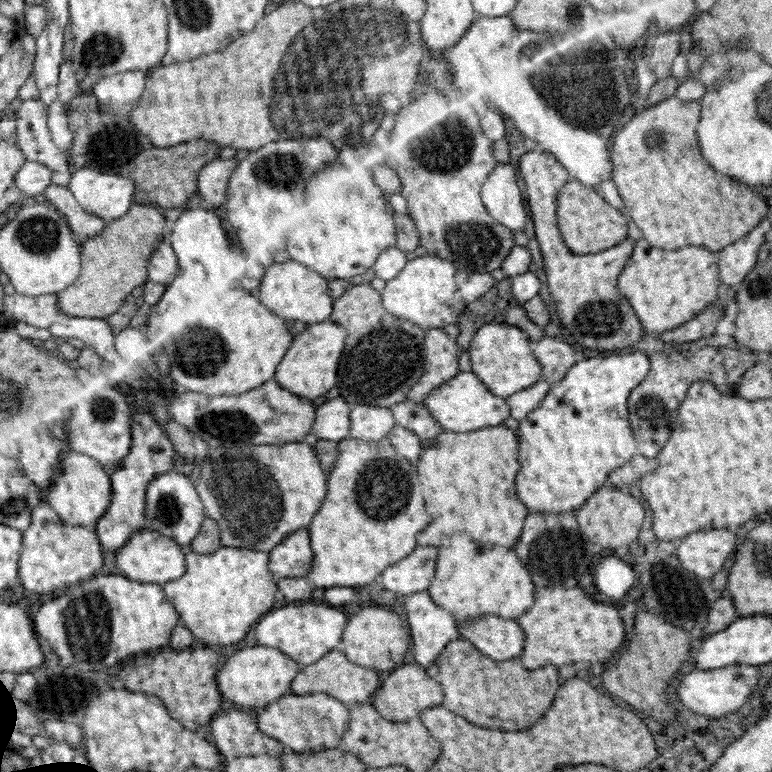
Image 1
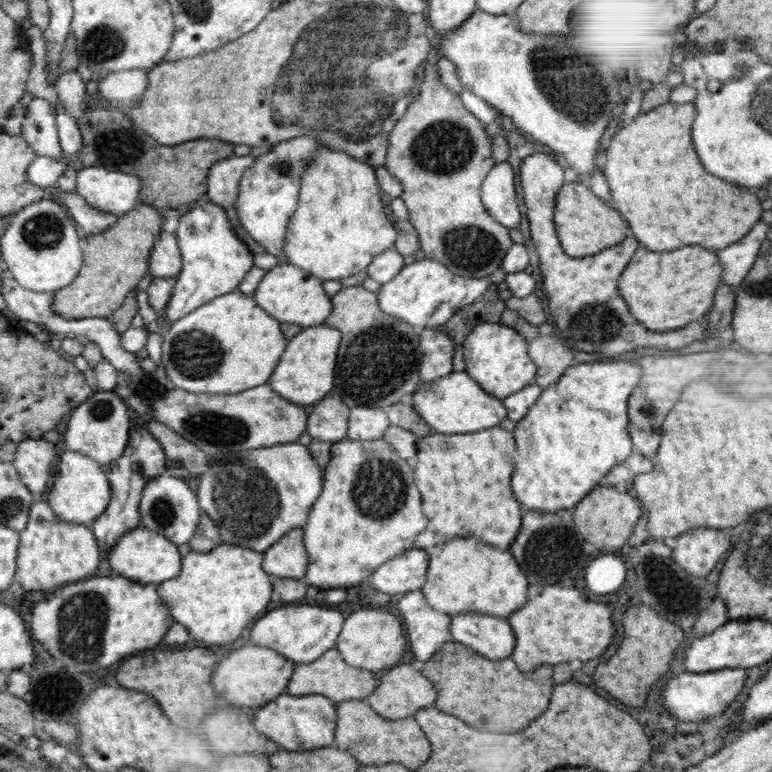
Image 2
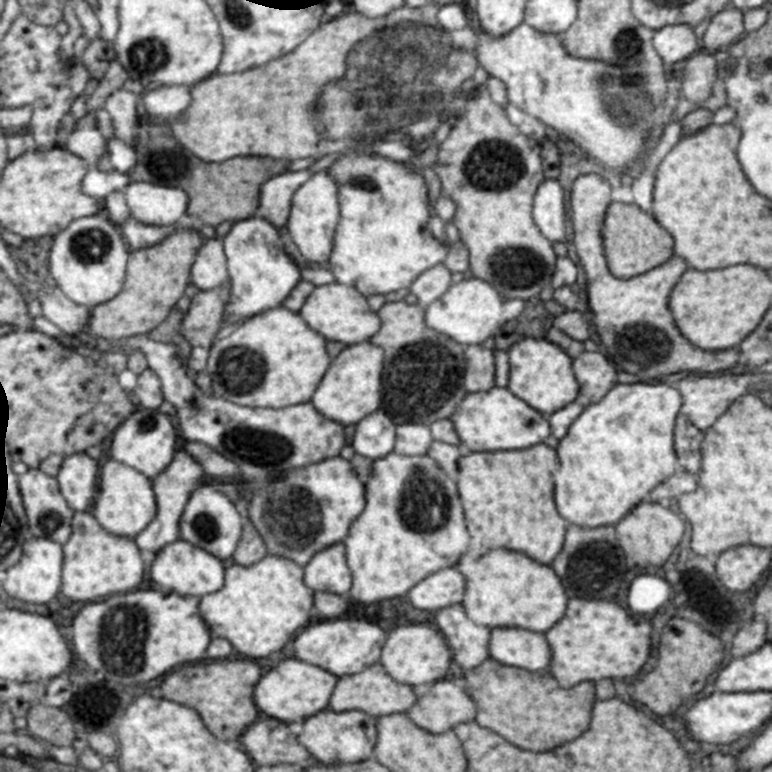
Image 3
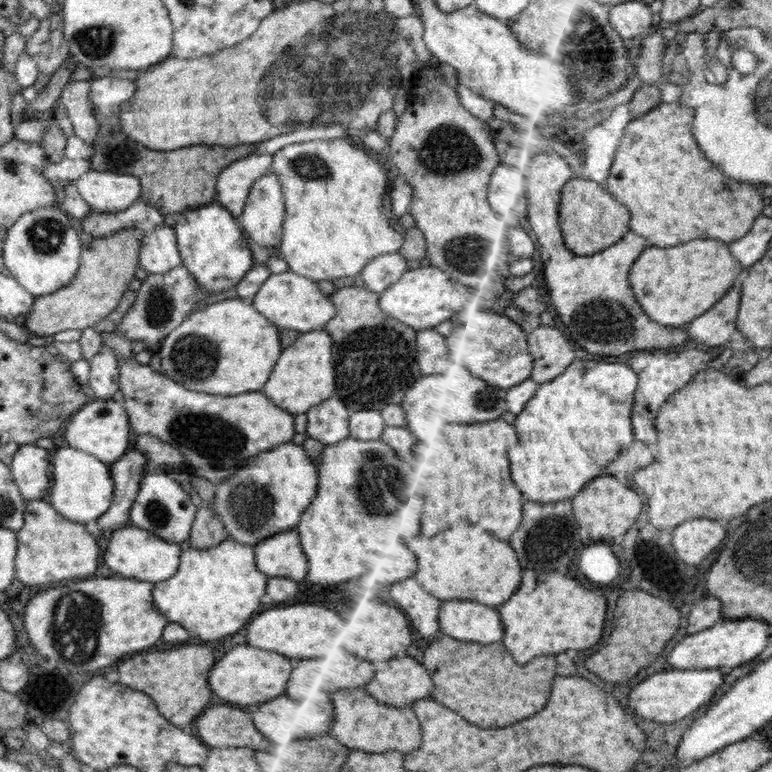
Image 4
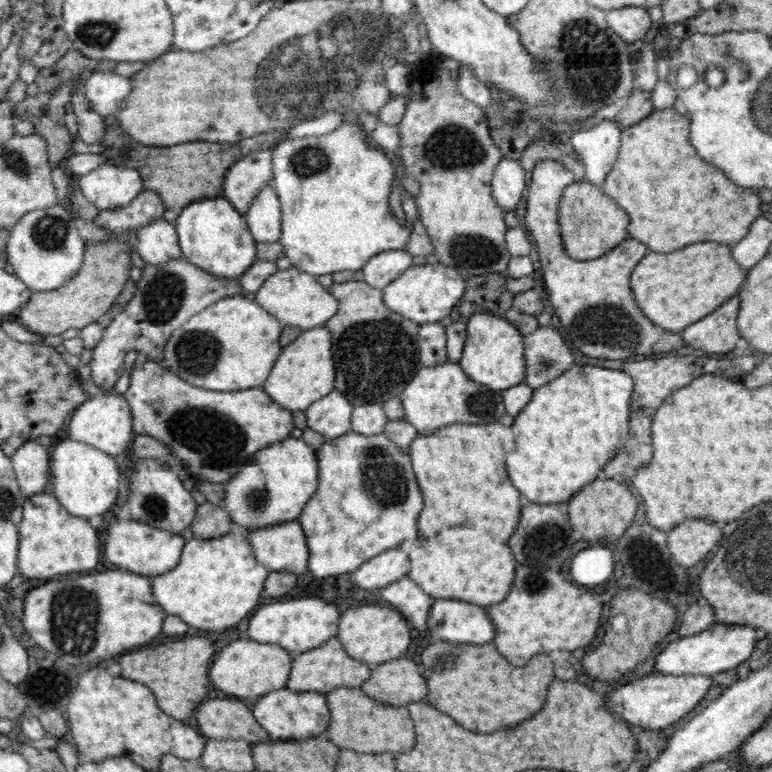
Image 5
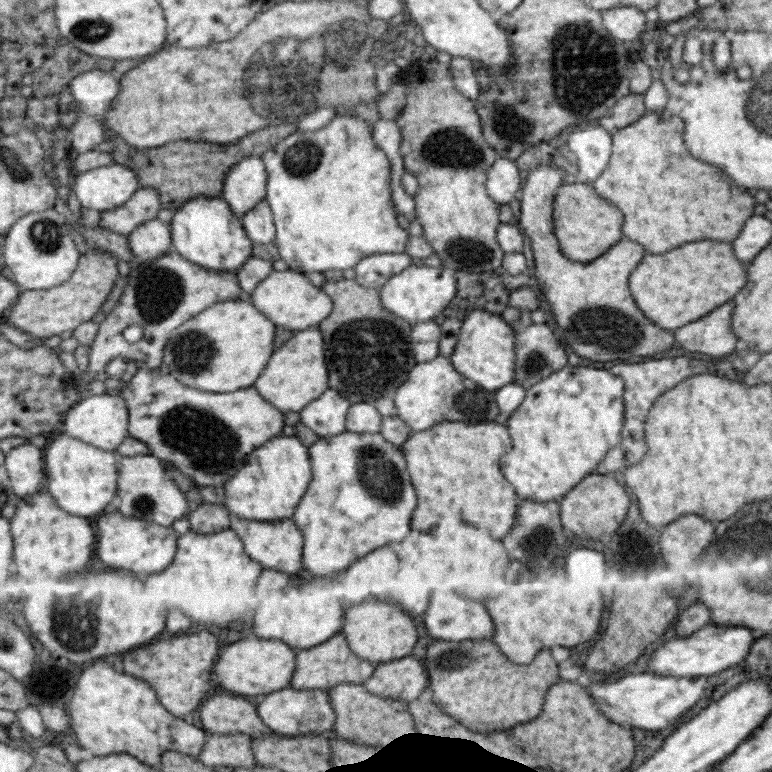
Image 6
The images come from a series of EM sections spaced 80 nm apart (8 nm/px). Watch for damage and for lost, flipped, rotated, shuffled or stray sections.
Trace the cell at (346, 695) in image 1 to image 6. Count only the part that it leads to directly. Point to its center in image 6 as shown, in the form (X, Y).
(323, 667)

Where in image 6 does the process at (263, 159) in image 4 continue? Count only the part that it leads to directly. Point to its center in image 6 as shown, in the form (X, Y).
(245, 186)

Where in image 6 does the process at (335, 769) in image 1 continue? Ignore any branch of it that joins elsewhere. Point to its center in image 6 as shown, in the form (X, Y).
(303, 758)

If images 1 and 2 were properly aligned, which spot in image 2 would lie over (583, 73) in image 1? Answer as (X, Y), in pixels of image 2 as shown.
(579, 76)

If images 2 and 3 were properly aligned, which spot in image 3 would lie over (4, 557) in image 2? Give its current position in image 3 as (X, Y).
(47, 571)

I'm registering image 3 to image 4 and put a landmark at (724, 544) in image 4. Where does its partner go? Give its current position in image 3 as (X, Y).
(765, 568)

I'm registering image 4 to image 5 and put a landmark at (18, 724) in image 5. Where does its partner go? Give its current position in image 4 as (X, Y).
(16, 728)

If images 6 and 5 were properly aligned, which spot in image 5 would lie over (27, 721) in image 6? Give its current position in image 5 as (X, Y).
(21, 721)

